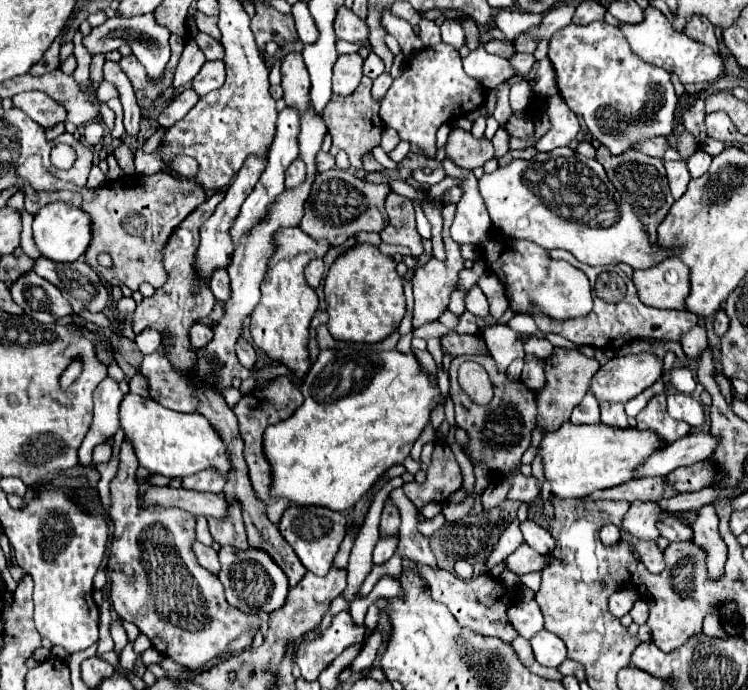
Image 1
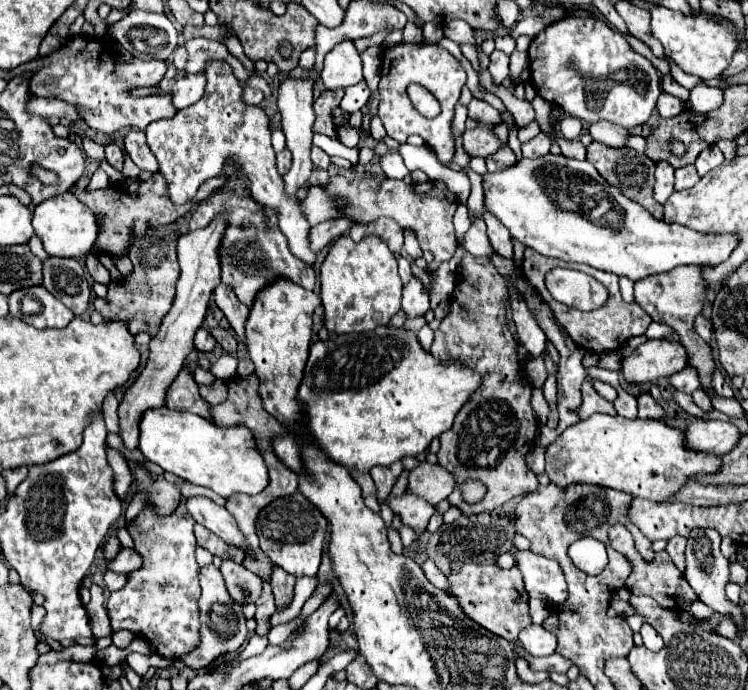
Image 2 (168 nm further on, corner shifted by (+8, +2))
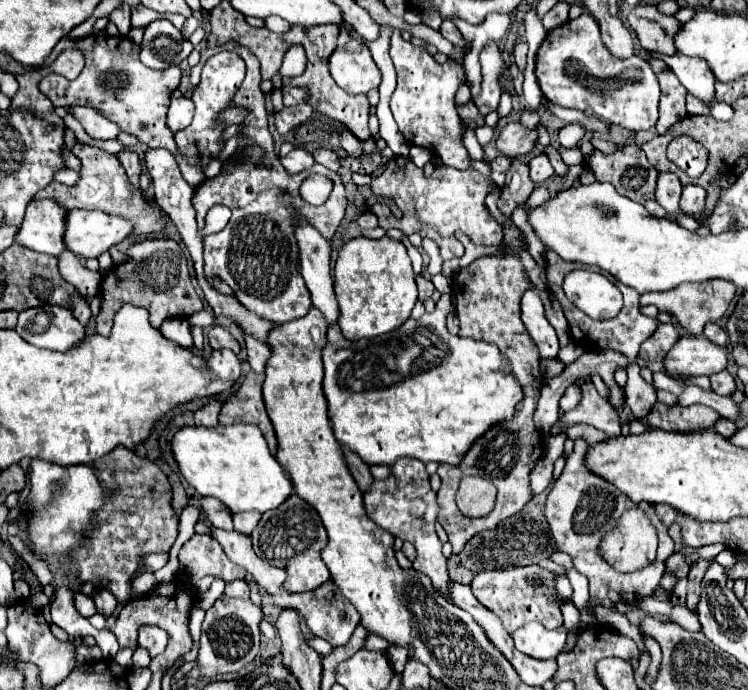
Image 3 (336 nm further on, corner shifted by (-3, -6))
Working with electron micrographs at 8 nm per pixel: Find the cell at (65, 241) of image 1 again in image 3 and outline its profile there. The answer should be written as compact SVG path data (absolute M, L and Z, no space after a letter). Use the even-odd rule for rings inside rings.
M71 209L67 211L67 231L63 235L65 247L81 259L99 257L111 245L121 243L131 235L133 225L121 217L103 211Z

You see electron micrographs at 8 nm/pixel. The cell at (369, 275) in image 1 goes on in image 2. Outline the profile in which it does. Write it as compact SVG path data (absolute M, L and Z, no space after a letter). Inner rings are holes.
M348 235L338 237L320 267L320 297L326 313L326 327L332 333L362 333L388 325L400 311L402 281L398 275L396 255L384 239L376 235L354 243Z

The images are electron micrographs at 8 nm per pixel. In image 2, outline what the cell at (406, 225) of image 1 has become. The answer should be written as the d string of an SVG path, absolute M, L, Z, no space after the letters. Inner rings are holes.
M410 229L404 231L404 251L406 251L406 255L412 257L412 259L422 257L422 249L420 249L420 245L418 245L418 239L416 239L414 231L410 231Z

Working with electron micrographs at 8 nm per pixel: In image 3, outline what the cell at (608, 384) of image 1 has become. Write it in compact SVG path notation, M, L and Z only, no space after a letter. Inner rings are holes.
M683 333L663 359L663 367L669 377L683 379L719 373L727 367L727 349L717 347L703 335Z

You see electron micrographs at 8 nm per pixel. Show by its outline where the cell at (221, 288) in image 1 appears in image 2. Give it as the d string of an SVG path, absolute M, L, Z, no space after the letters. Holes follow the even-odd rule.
M220 283L214 289L214 297L216 297L216 305L218 309L226 315L230 327L236 331L236 335L240 337L240 341L246 345L246 337L244 337L244 325L248 319L248 307L244 307L244 303L240 303L232 291L232 287L224 287L224 283Z

